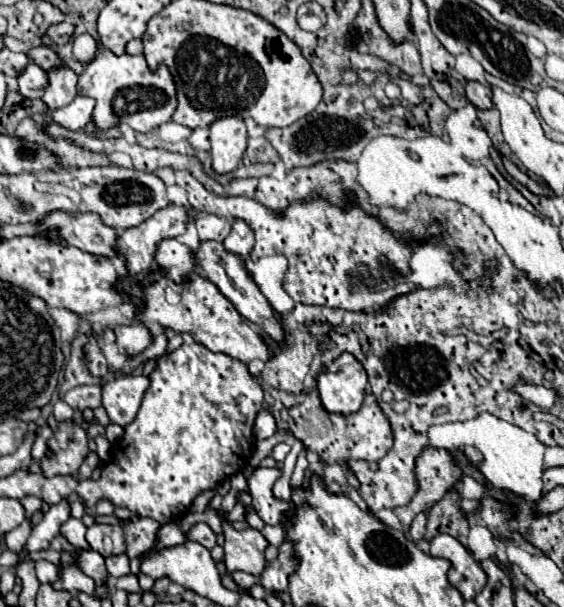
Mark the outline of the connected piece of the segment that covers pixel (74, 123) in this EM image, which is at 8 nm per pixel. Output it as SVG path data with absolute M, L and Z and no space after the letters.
M78 94L72 100L72 104L54 110L52 116L54 116L56 124L60 124L68 130L82 130L92 120L92 112L94 112L94 100Z

